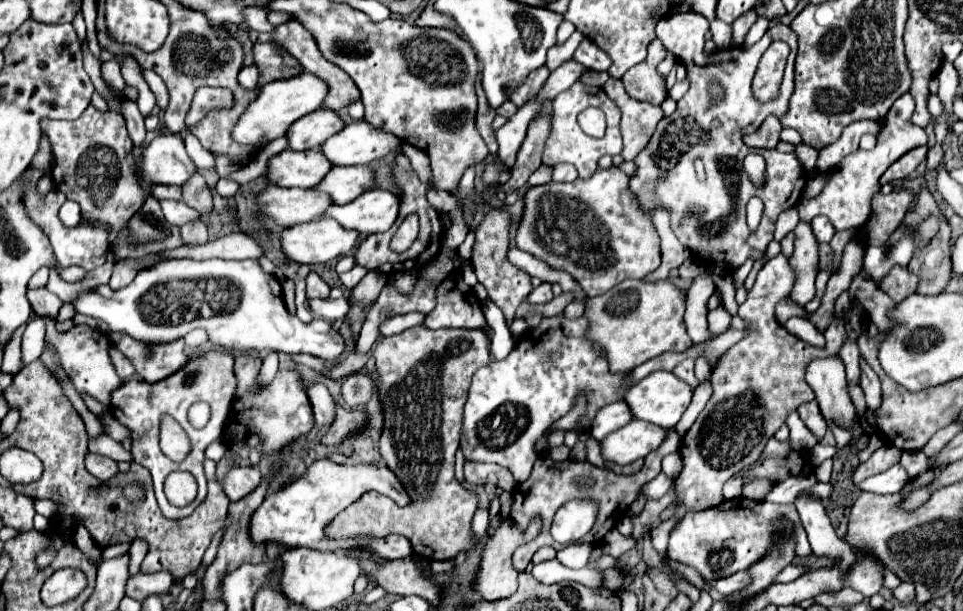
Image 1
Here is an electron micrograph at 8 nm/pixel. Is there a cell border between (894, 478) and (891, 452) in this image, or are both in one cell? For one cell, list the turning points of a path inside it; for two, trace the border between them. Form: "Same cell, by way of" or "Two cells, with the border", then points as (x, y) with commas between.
Two cells, with the border (856, 484), (861, 483), (861, 481), (864, 481), (869, 477), (880, 475), (881, 473), (888, 471), (893, 465), (899, 463)

